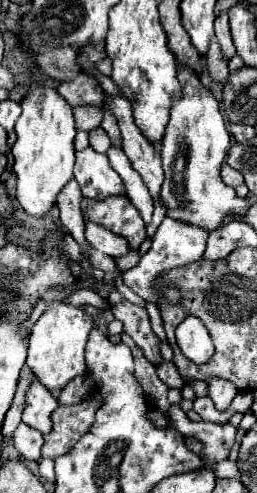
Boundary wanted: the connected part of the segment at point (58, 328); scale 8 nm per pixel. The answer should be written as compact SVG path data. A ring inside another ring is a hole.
M50 302L46 306L44 314L38 318L38 322L32 328L28 342L28 360L26 360L28 368L34 372L40 384L44 384L52 392L58 392L74 376L86 372L84 346L92 328L94 328L94 320L90 314L86 314L84 308L66 306L64 302Z

